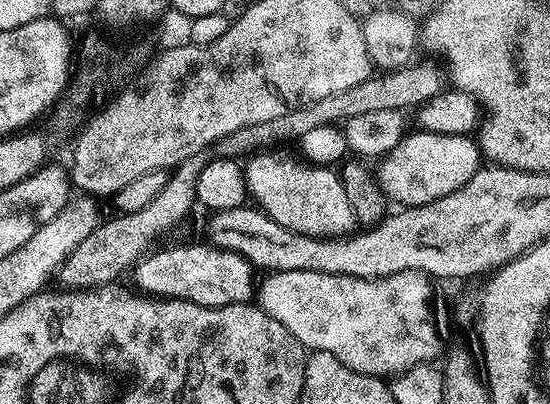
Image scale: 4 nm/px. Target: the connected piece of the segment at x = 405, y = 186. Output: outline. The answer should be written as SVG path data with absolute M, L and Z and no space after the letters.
M425 132L407 133L392 152L388 152L376 166L376 181L386 193L391 203L399 202L399 207L427 206L438 198L448 196L448 192L456 192L480 169L480 151L473 137L464 134L428 134Z

